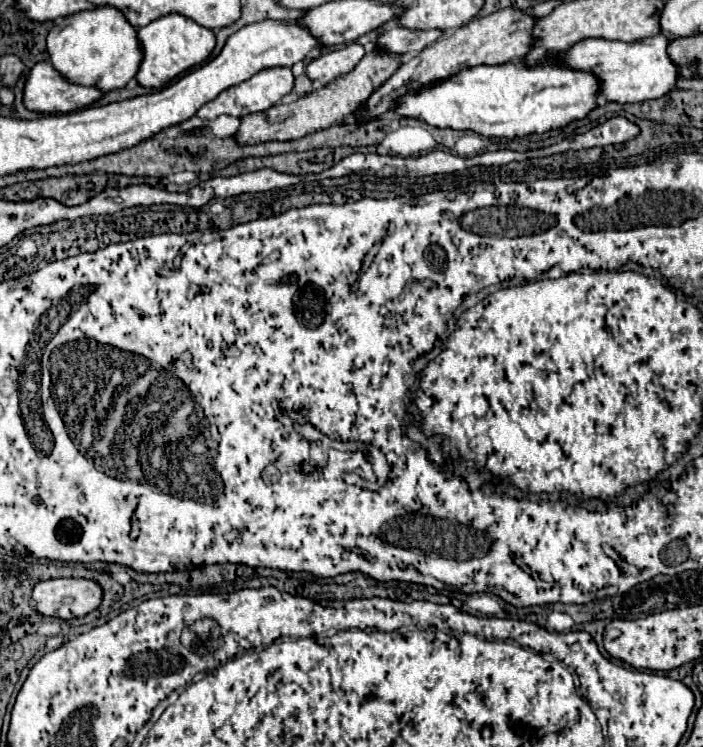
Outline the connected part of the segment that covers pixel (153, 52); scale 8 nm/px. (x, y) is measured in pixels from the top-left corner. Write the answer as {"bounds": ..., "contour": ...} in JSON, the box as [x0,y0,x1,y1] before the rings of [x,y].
{"bounds":[137,13,215,89],"contour":[[[171,13],[165,15],[157,21],[151,21],[149,25],[137,29],[139,31],[139,39],[141,39],[141,47],[143,47],[143,63],[139,67],[137,73],[137,81],[143,87],[149,89],[161,89],[165,87],[171,79],[179,77],[181,73],[205,63],[213,49],[215,49],[215,33],[199,23],[195,23],[193,19],[179,15],[179,13]]]}

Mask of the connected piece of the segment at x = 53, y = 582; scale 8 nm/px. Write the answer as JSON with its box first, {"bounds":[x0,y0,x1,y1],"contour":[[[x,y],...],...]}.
{"bounds":[33,579,103,620],"contour":[[[49,579],[35,585],[33,601],[41,615],[70,620],[95,611],[103,601],[103,589],[91,579]]]}

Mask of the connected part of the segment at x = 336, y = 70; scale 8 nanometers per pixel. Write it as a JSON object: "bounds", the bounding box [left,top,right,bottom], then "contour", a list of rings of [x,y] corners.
{"bounds":[307,43,365,89],"contour":[[[349,43],[341,49],[325,51],[319,59],[313,59],[307,65],[307,77],[315,83],[315,89],[325,87],[337,77],[347,75],[363,59],[365,49],[359,43]]]}

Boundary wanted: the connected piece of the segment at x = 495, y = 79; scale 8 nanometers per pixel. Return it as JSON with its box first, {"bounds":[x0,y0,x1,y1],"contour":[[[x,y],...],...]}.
{"bounds":[397,63,601,137],"contour":[[[503,63],[495,67],[479,65],[471,69],[463,69],[457,75],[429,85],[421,89],[419,93],[405,95],[399,99],[397,113],[405,117],[415,117],[421,119],[433,127],[449,127],[449,129],[471,129],[479,135],[485,137],[523,137],[531,133],[547,133],[553,129],[563,129],[573,121],[585,119],[587,113],[599,107],[597,97],[601,93],[601,79],[591,73],[591,71],[577,71],[577,69],[567,69],[567,67],[557,67],[557,65],[539,65],[533,69],[527,69],[523,63]]]}

